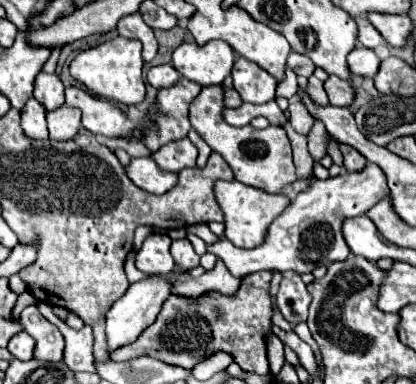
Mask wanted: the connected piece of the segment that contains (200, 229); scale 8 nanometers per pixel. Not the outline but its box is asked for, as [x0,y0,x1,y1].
[187,224,218,244]

